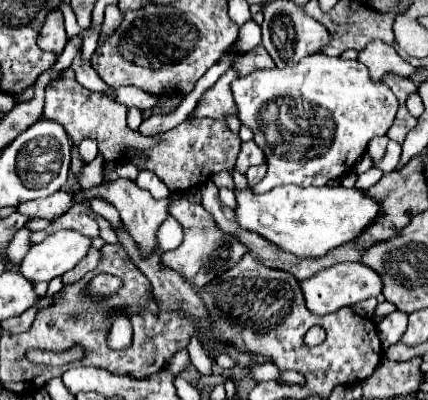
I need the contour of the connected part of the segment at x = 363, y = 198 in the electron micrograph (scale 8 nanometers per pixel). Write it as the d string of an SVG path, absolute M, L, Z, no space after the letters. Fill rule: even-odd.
M232 169L236 187L236 217L244 229L256 231L284 251L298 257L320 257L334 247L340 247L364 233L380 215L378 201L372 201L366 191L356 187L296 187L284 185L268 193L254 195L248 191L246 177Z

